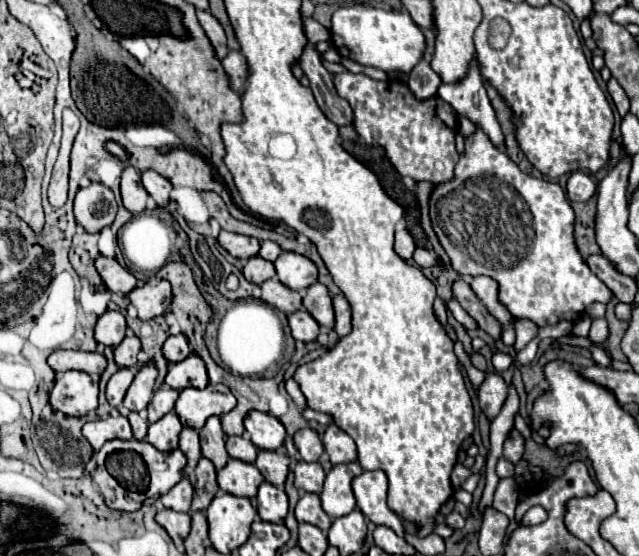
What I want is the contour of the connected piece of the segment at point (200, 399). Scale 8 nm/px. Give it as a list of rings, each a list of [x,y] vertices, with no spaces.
[[[208,383],[204,389],[182,389],[176,401],[176,415],[184,427],[200,431],[208,417],[228,413],[236,407],[236,397],[226,385]]]

